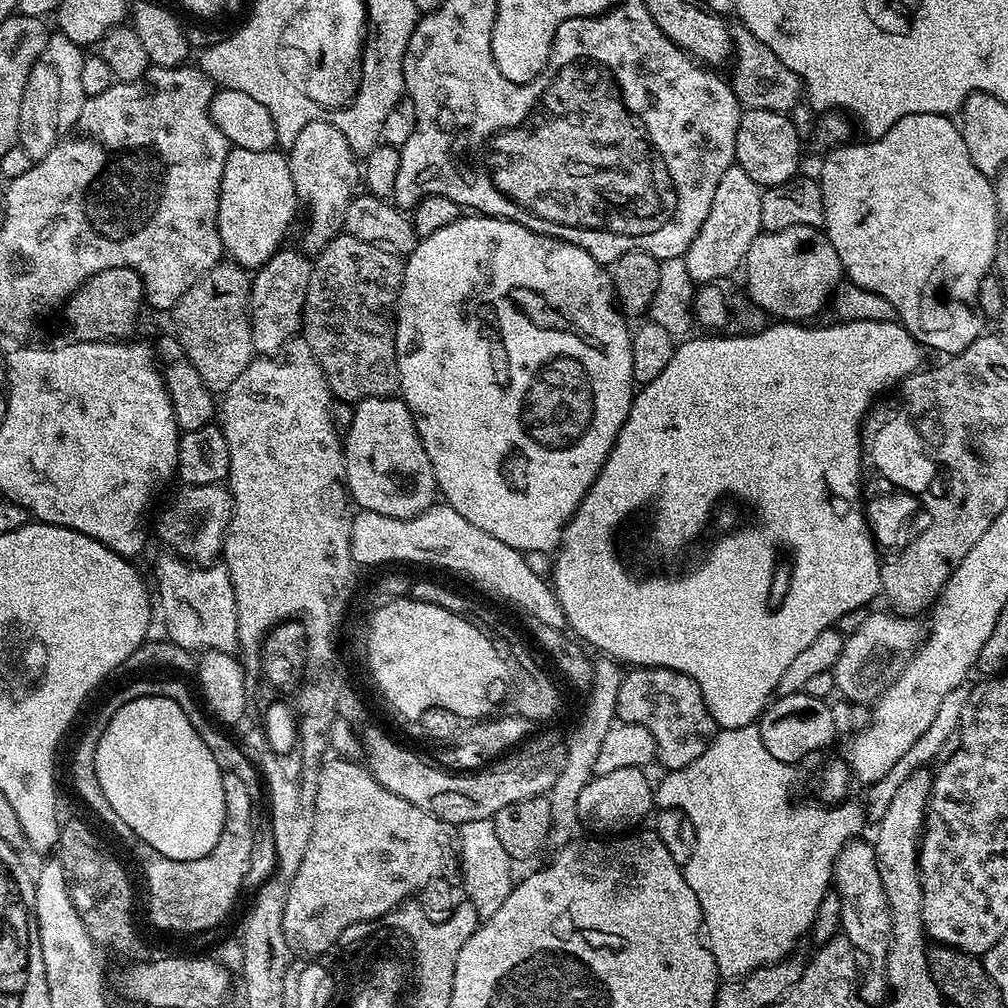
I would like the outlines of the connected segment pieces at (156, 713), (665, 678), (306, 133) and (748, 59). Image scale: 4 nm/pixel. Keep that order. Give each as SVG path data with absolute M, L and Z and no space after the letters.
M165 696L126 702L102 730L96 773L114 814L166 858L198 859L214 849L223 826L224 772L178 702Z
M633 667L625 675L622 686L618 690L616 714L623 723L646 726L646 730L650 730L650 734L654 734L656 760L664 763L663 767L668 770L690 766L690 762L697 760L708 749L718 731L714 718L702 698L702 690L698 686L698 682L694 682L694 678L690 678L686 674L669 668Z
M321 120L302 126L290 143L286 157L299 203L304 208L308 207L308 225L304 228L302 248L305 253L315 254L322 251L334 237L341 235L346 206L361 183L362 168L358 156L352 152L350 143L346 142L338 126L330 126L330 122Z
M736 22L731 25L730 29L734 53L734 59L730 64L730 69L732 68L730 83L741 109L753 108L754 110L791 113L791 108L805 95L804 81L798 78L798 74L794 74L794 70L790 70L790 66L786 66L786 62L782 62L782 58L778 58L778 54L774 54L774 50L770 50L770 46L766 46L766 42L758 42L758 38L750 34L745 24Z

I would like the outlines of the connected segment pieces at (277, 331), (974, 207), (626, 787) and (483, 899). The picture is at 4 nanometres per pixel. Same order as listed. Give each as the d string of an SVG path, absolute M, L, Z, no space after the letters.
M284 246L273 254L260 268L255 269L252 281L252 295L250 297L250 319L252 329L252 351L257 357L274 356L286 346L288 340L293 339L301 331L302 317L304 315L304 303L306 302L306 290L310 286L310 274L312 273L312 260L303 251Z
M906 114L886 134L863 142L833 147L818 175L824 207L822 231L838 253L843 275L862 290L882 294L894 306L899 323L925 349L948 352L944 354L966 350L982 334L982 316L972 303L982 278L996 263L993 181L970 162L959 127L947 116Z
M627 768L626 770L610 770L610 774L601 776L593 775L592 779L582 790L578 797L578 818L585 829L592 834L624 834L635 824L640 824L644 819L651 817L654 812L654 784L648 781L649 773L643 768Z
M491 820L466 822L458 828L458 869L464 875L464 892L467 903L474 906L477 917L487 918L494 914L494 910L502 907L502 902L510 898L514 887L512 880L514 861L510 854L502 847L498 834L494 834Z

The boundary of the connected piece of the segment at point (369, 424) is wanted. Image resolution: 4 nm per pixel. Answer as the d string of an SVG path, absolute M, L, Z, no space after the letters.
M379 396L361 400L354 407L354 422L350 422L350 430L342 443L344 482L351 503L357 509L405 520L437 503L434 466L422 446L412 412L403 399Z

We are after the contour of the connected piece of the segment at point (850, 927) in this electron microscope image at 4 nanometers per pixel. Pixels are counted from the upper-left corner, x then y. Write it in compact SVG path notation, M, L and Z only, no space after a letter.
M864 838L848 841L836 859L836 869L832 871L834 891L840 900L840 926L842 935L852 943L861 957L869 956L872 960L883 961L888 954L888 943L892 940L892 919L890 902L886 902L886 890L882 890L882 878L878 878L876 849Z

